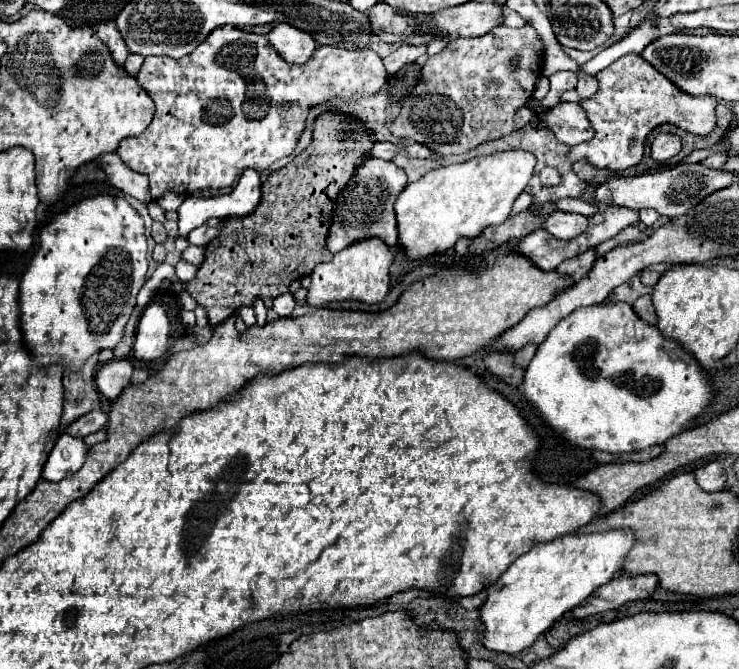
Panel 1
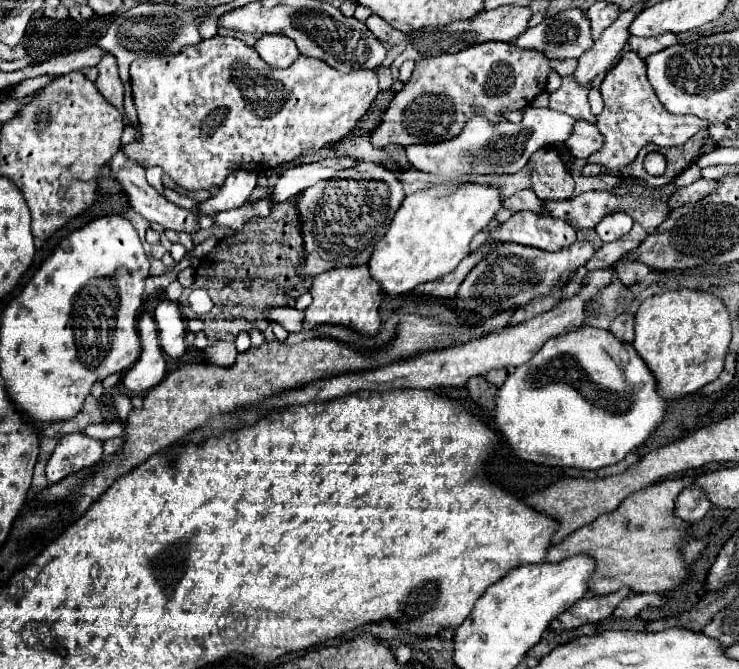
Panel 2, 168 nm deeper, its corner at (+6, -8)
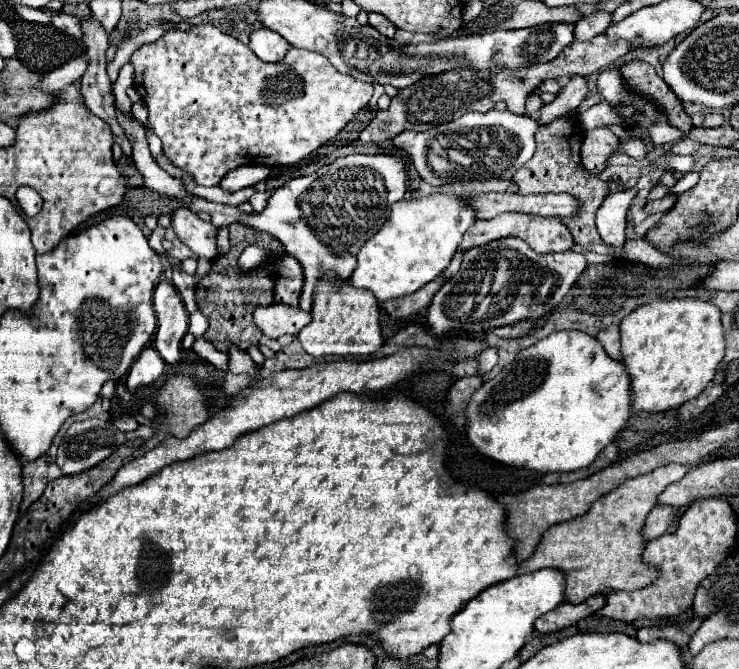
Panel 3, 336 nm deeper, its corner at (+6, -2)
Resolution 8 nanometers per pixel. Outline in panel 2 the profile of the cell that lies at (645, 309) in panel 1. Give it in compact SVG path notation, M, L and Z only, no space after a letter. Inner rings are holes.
M634 314L616 316L610 326L610 332L616 334L624 342L632 342L634 340Z

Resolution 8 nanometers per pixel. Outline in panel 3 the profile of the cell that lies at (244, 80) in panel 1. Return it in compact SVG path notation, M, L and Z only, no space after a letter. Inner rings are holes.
M204 24L204 26L192 26L188 30L170 30L166 32L158 42L154 44L142 44L134 54L132 54L132 66L136 72L136 80L134 80L134 88L140 92L142 100L148 106L150 112L150 126L156 132L156 136L162 140L162 148L164 154L182 170L188 170L194 180L200 186L218 186L220 180L234 168L244 166L244 164L262 164L262 166L278 166L278 164L296 164L298 160L306 158L308 154L312 154L314 150L318 150L320 146L324 146L328 140L332 140L354 116L356 112L360 112L372 98L372 84L368 82L360 82L352 76L344 76L340 74L322 54L310 52L310 50L298 50L298 48L290 48L288 54L276 62L276 64L262 64L254 52L242 44L240 40L220 32L216 26L212 24Z

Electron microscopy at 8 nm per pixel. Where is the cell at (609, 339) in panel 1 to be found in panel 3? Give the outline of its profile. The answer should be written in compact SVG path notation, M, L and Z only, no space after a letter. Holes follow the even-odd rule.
M562 330L562 332L554 332L554 334L538 340L530 348L524 348L514 362L504 366L498 376L486 380L472 394L472 398L468 400L468 406L466 406L466 438L482 456L492 458L492 460L506 464L506 466L512 466L512 468L526 468L526 470L534 470L534 472L542 472L542 474L546 474L546 472L572 472L572 470L580 470L580 468L590 466L596 460L596 456L600 454L600 450L606 444L610 444L618 436L618 432L626 426L630 414L632 414L632 408L630 408L630 378L628 378L622 362L608 358L608 354L604 354L604 348L600 346L600 342L596 342L586 332Z

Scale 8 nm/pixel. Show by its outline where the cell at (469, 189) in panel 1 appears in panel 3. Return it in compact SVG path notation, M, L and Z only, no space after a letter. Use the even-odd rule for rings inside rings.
M432 194L418 200L400 200L392 204L384 226L364 242L356 254L356 268L350 276L354 288L370 290L376 300L392 300L416 292L432 282L450 264L460 238L474 224L476 214L462 206L452 194Z

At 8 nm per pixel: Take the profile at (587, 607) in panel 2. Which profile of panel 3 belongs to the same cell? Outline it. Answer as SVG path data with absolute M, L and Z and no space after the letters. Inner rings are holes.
M602 594L592 596L586 602L576 604L576 606L574 604L568 604L568 602L562 602L560 606L556 606L548 614L544 614L540 620L536 620L534 622L534 630L540 632L540 634L548 634L548 632L562 630L562 628L572 626L578 620L582 620L582 618L598 612L602 606L604 606L604 596Z

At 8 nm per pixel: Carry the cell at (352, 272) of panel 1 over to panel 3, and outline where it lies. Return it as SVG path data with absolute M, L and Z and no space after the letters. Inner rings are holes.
M332 274L322 278L320 286L316 286L310 314L312 322L300 330L298 340L312 356L370 356L384 344L376 298L372 298L368 290L352 290L350 284L344 284L340 290L336 290L336 278L332 278Z

